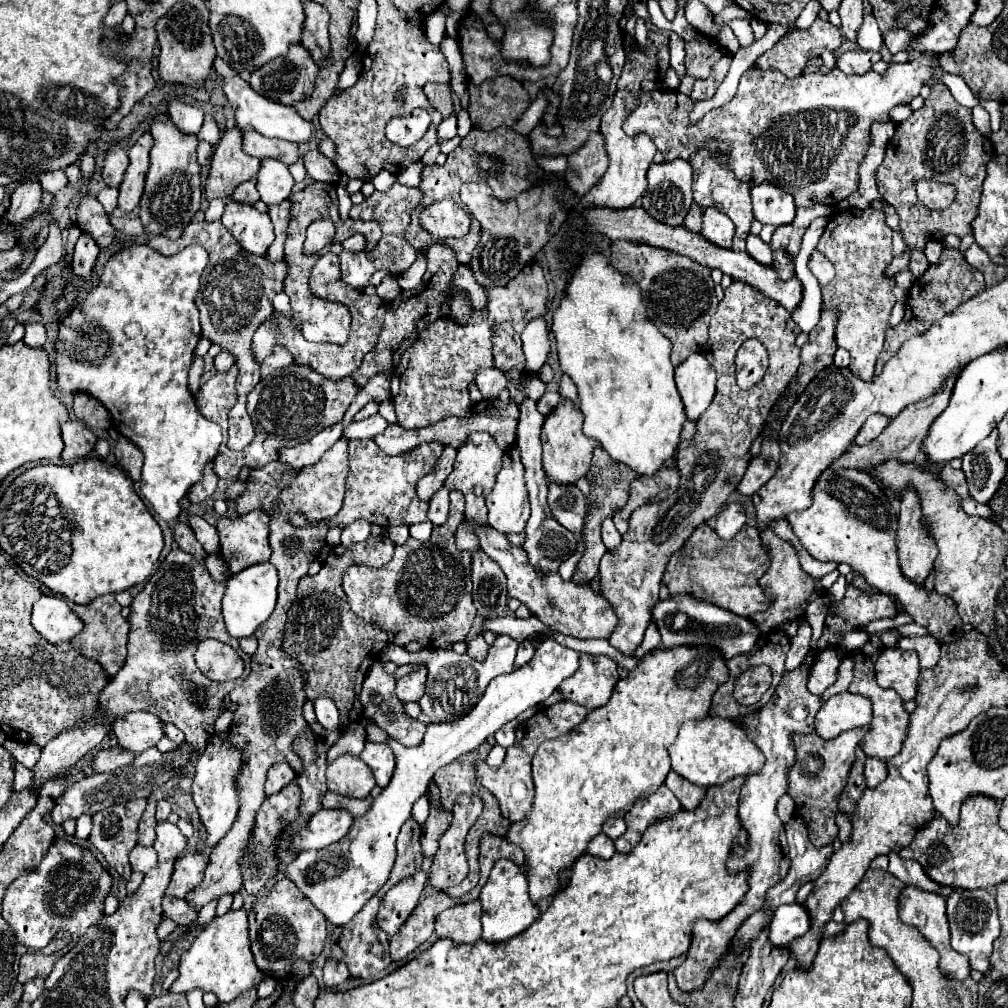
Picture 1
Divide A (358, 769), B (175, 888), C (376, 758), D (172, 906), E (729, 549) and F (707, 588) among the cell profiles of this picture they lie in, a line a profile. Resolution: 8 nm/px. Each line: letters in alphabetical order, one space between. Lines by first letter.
A
B
C
D
E F

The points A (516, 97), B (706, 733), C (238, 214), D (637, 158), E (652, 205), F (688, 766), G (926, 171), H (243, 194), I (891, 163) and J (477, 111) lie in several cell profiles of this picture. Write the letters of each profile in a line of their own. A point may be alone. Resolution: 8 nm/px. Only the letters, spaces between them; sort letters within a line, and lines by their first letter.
A J
B F
C
D
E
G I
H

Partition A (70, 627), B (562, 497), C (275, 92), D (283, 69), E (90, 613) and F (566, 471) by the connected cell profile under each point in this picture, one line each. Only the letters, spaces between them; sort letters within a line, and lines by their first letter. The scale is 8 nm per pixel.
A
B
C D
E
F

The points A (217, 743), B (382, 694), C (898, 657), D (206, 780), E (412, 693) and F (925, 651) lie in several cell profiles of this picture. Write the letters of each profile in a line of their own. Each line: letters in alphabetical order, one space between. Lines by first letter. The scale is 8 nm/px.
A D
B
C
E
F

